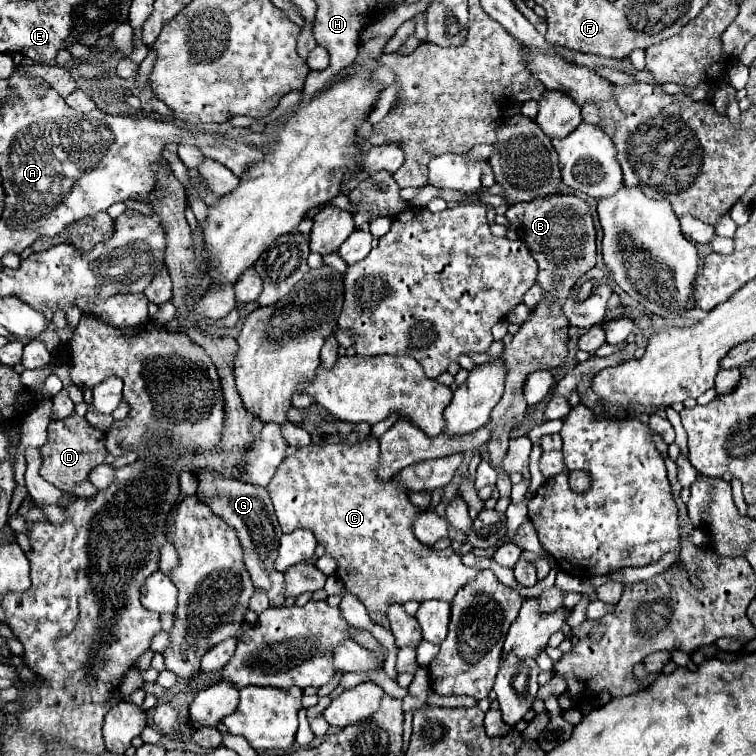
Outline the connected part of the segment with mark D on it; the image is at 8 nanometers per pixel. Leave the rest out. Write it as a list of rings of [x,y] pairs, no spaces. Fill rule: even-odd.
[[[73,415],[73,417],[65,417],[61,421],[51,421],[47,427],[47,443],[43,447],[39,447],[41,453],[41,469],[39,475],[55,485],[57,489],[71,493],[73,487],[81,481],[89,479],[89,473],[95,465],[101,465],[107,449],[105,449],[105,433],[91,427],[89,421],[85,417]]]

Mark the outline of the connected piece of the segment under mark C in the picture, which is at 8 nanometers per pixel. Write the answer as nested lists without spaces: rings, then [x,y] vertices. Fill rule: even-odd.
[[[367,437],[365,441],[359,441],[355,445],[337,443],[321,447],[301,447],[297,455],[291,455],[283,461],[283,465],[267,485],[281,531],[287,533],[301,527],[311,529],[317,537],[317,543],[325,547],[325,553],[329,553],[337,561],[337,577],[345,581],[347,591],[363,601],[367,611],[385,613],[391,603],[421,603],[427,599],[451,603],[457,589],[473,581],[479,575],[479,569],[463,567],[459,555],[451,547],[433,551],[415,537],[413,521],[421,511],[409,501],[409,495],[403,493],[403,489],[399,489],[393,479],[383,481],[377,477],[377,463],[379,441],[375,441],[375,437]]]

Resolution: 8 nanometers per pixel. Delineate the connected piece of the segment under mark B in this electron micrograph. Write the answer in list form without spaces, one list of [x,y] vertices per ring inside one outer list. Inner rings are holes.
[[[551,195],[551,197],[537,197],[529,203],[515,203],[509,205],[505,217],[509,221],[509,227],[523,239],[523,243],[529,247],[531,255],[535,257],[539,265],[537,283],[543,289],[543,297],[539,305],[533,309],[527,323],[521,325],[521,329],[515,333],[509,347],[505,347],[505,367],[507,367],[507,379],[505,379],[505,393],[501,401],[495,405],[491,413],[493,421],[493,435],[487,443],[487,453],[491,457],[493,467],[503,471],[501,461],[507,453],[509,433],[517,427],[517,421],[523,419],[527,403],[523,397],[523,385],[529,373],[541,371],[541,369],[553,369],[563,365],[567,357],[567,327],[569,321],[563,315],[563,303],[573,289],[573,285],[579,281],[581,275],[585,275],[591,267],[595,267],[597,261],[597,249],[595,249],[595,225],[589,213],[589,205],[575,197],[575,195]]]

